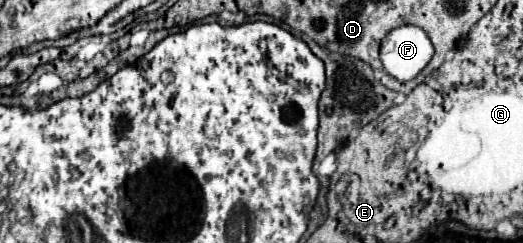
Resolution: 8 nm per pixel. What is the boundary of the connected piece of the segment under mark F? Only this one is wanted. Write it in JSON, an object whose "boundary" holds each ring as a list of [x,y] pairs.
{"boundary":[[[411,24],[393,28],[381,40],[381,62],[389,76],[407,82],[413,80],[431,60],[433,44],[429,36]]]}

